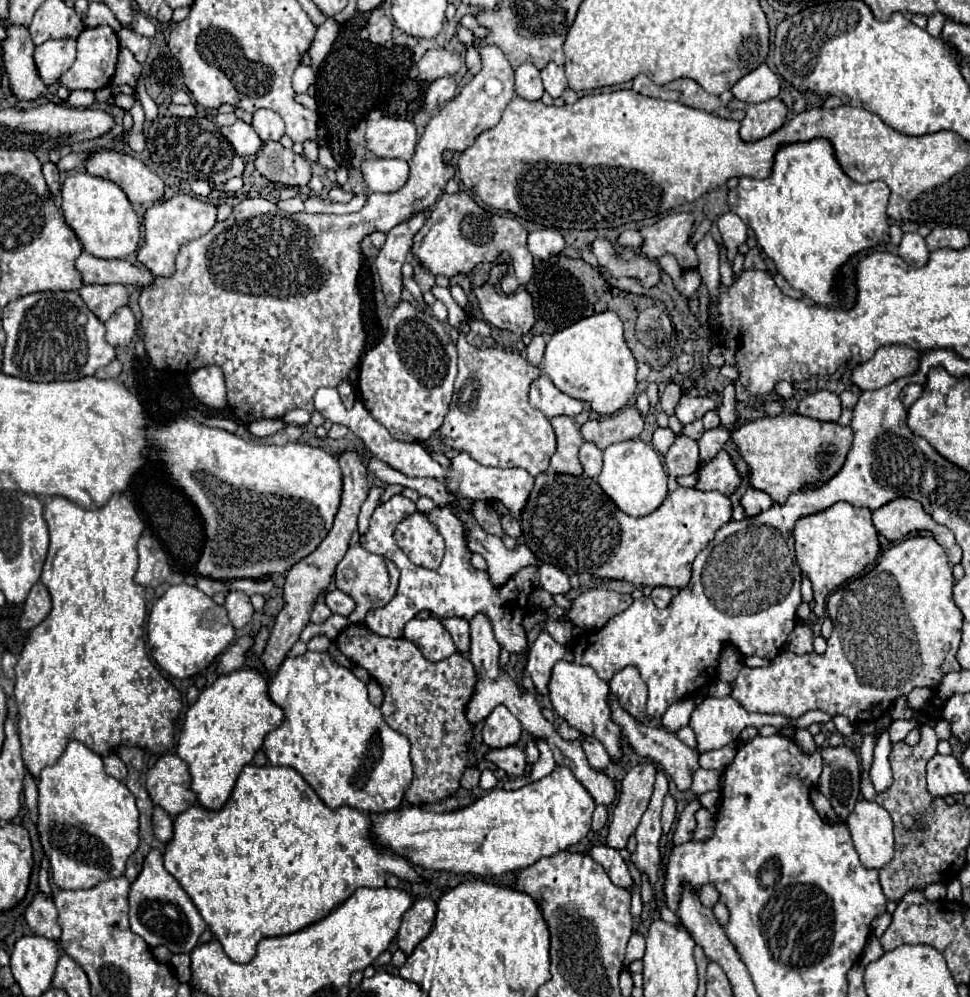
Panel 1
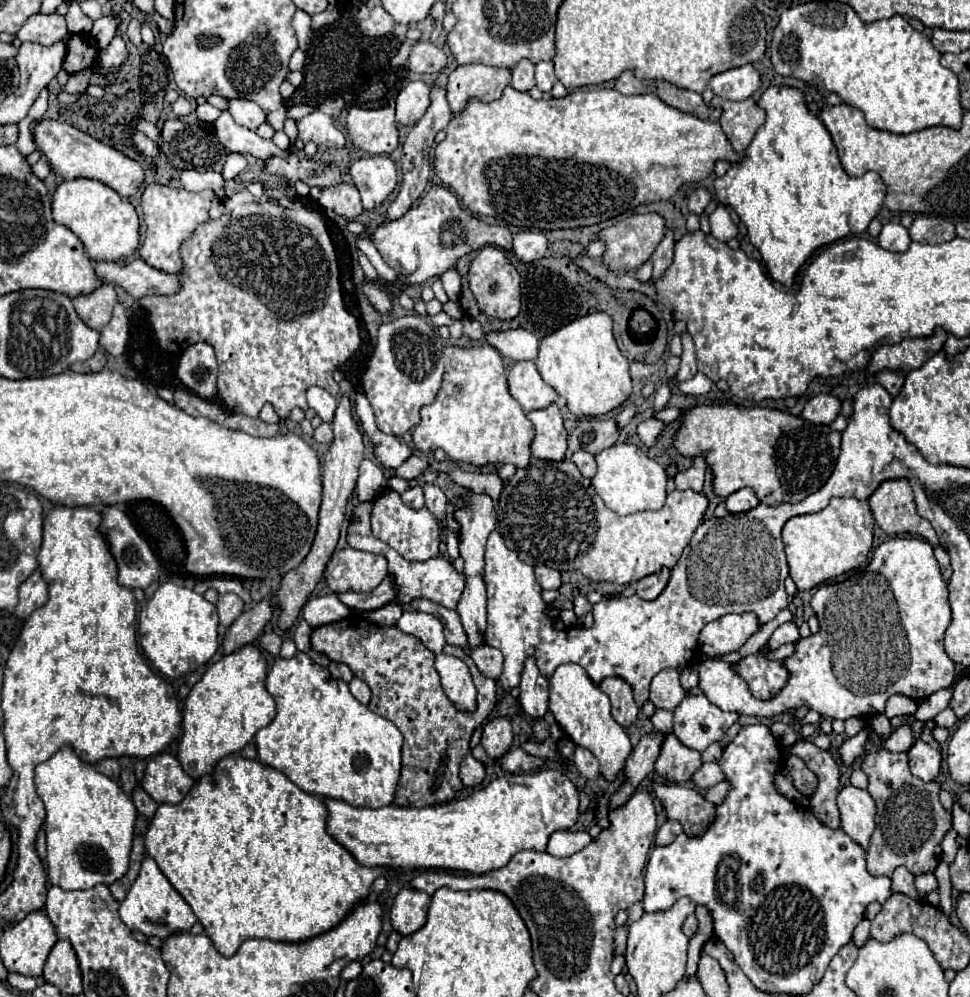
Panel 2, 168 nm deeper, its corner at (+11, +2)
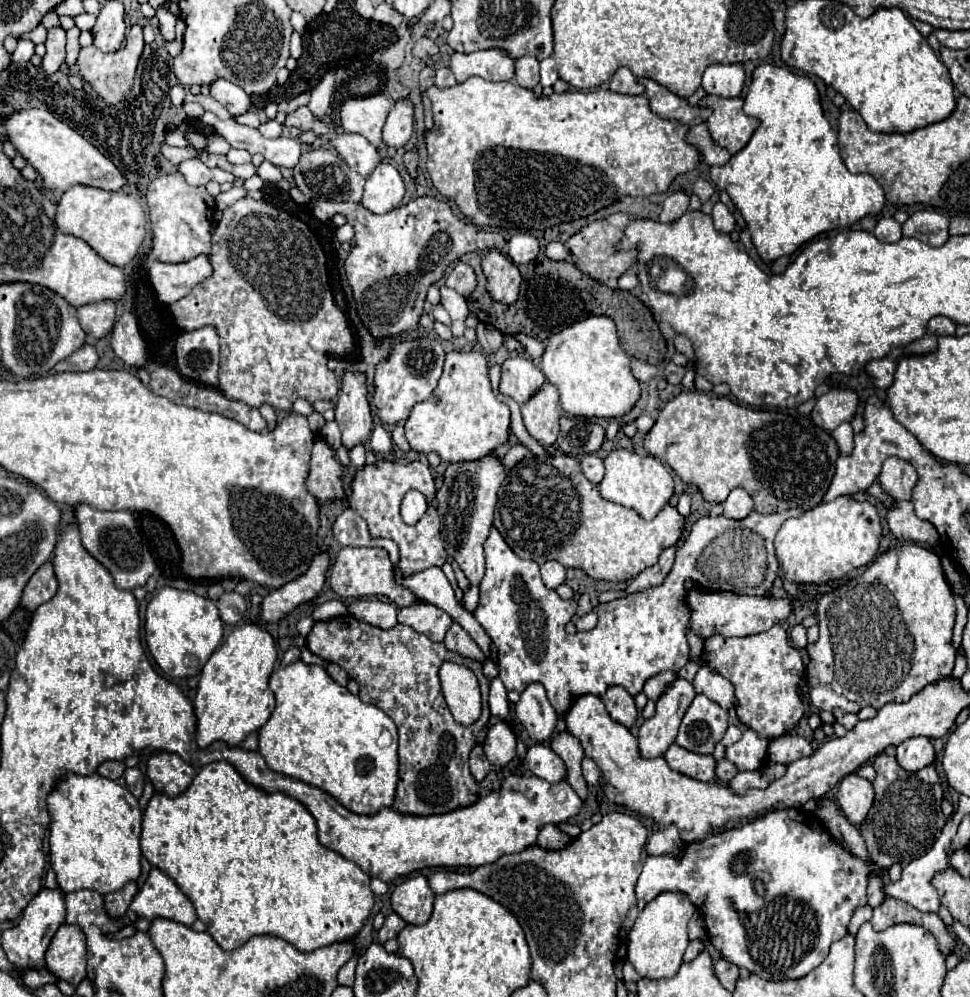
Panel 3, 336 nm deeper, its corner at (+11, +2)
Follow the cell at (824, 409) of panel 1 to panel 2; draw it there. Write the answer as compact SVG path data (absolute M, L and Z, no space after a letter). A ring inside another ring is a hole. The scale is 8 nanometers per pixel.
M818 394L808 400L808 404L802 410L802 418L814 422L814 424L832 424L836 416L840 414L842 402L832 394Z

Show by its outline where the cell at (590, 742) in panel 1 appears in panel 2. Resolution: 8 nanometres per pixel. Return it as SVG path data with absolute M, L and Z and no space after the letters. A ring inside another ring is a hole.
M576 748L572 754L572 762L578 768L578 772L586 778L586 780L596 780L600 776L598 772L598 760L594 758L594 754L586 748Z

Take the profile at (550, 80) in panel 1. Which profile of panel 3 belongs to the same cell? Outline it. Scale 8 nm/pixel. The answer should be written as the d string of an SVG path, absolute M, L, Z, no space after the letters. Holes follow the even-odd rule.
M546 58L540 62L540 84L544 88L550 88L558 80L558 66L554 58Z

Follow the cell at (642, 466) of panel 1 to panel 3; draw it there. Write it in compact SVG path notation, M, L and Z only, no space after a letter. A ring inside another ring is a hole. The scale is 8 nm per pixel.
M620 448L620 450L612 450L604 458L604 466L606 466L606 474L598 484L600 496L608 502L636 510L646 520L652 520L674 494L672 476L656 456L638 456L632 450Z

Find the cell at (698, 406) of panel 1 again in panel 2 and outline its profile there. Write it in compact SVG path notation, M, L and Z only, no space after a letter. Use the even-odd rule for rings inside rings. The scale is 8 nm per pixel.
M662 408L662 410L658 410L658 412L654 412L654 418L656 420L662 420L662 422L674 422L674 420L678 420L680 418L680 414L682 414L682 410L680 408Z

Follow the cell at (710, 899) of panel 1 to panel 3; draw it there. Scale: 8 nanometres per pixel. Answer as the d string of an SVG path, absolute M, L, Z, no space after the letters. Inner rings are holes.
M662 892L640 912L632 930L628 932L628 962L642 978L662 980L674 978L674 974L678 974L686 946L690 942L686 926L694 912L696 906L682 892Z

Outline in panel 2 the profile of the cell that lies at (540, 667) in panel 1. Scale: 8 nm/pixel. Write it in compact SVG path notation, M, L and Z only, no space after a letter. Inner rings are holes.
M528 658L524 664L520 682L520 706L534 720L542 720L548 712L548 680L538 672L534 658Z

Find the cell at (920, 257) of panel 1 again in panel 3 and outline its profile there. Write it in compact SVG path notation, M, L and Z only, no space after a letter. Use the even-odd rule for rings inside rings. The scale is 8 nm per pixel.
M880 218L874 228L874 236L880 242L898 242L902 238L902 226L894 218Z

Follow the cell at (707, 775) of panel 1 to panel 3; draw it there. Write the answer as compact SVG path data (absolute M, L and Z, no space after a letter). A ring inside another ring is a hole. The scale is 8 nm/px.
M718 760L716 762L716 780L718 782L730 780L736 772L738 772L738 768L732 762L728 762L728 760Z

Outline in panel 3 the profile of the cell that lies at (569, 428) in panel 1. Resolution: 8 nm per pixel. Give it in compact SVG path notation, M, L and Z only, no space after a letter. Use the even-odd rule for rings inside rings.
M548 382L544 384L544 388L534 398L530 398L530 402L526 402L522 406L522 418L524 418L526 430L544 448L552 446L558 438L560 414L562 414L560 394Z

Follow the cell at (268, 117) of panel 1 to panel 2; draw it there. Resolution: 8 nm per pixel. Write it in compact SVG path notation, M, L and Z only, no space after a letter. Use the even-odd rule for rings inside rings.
M230 98L228 100L228 112L234 116L234 120L238 124L242 124L250 130L256 130L266 120L264 110L256 102L250 102L244 98Z

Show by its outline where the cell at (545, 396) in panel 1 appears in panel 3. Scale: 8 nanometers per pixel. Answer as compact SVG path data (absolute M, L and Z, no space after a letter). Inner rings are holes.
M510 356L502 364L500 392L514 398L520 406L524 406L536 392L540 392L544 382L546 378L540 368L524 356Z

